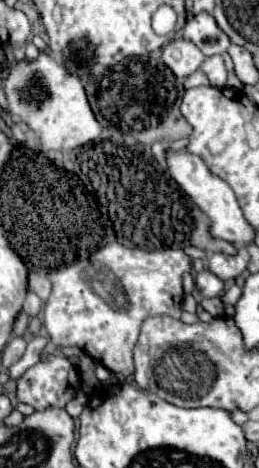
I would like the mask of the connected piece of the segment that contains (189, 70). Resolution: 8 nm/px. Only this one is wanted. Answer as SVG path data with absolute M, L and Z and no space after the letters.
M177 38L163 48L163 62L173 70L179 80L193 74L205 60L205 54L191 42Z

